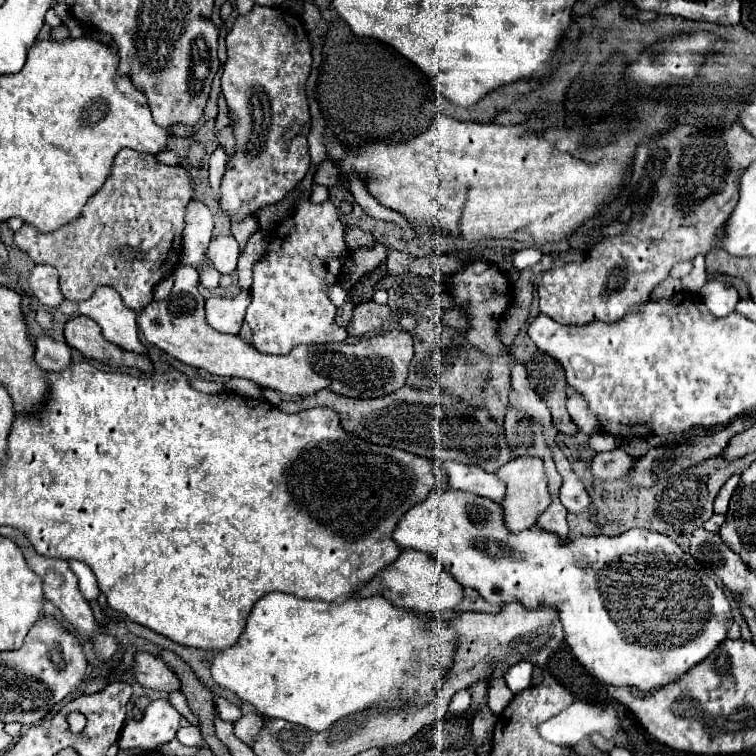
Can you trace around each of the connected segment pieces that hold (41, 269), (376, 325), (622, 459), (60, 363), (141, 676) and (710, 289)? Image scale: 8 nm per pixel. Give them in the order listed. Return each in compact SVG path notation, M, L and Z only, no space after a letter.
M35 265L35 269L29 275L29 287L33 295L51 309L57 309L65 301L65 295L59 287L59 273L55 267Z
M373 301L357 305L353 309L353 319L351 325L347 327L349 335L365 335L369 331L381 331L383 325L391 319L391 311L387 305L377 305Z
M613 449L607 453L597 453L593 463L591 463L591 473L597 479L603 481L611 481L611 479L619 479L619 477L627 477L629 471L635 465L635 457L631 457L627 451Z
M39 337L35 349L37 365L49 373L61 373L71 365L71 347L67 343L53 341L51 337Z
M137 653L135 655L135 667L133 667L133 677L139 685L173 693L181 689L179 677L167 667L167 663L161 661L161 657L153 653Z
M709 279L699 295L715 317L727 317L731 311L735 311L735 305L739 301L735 287L721 279Z

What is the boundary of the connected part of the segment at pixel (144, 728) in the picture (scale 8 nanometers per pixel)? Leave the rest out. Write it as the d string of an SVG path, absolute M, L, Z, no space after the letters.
M167 699L151 701L141 721L125 721L119 737L119 747L147 751L157 745L169 743L179 729L179 719L181 715Z

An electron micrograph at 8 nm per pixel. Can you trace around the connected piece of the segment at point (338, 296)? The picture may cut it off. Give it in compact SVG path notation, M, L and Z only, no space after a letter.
M333 285L333 287L329 289L329 297L331 297L331 301L333 301L337 307L341 307L343 303L349 301L349 293L347 293L341 285Z

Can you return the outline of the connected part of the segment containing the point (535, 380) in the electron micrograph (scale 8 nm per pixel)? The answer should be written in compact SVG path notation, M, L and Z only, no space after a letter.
M537 351L527 363L527 375L529 381L533 385L533 389L537 391L537 395L545 401L545 405L551 411L553 417L553 425L561 431L561 433L575 433L577 425L571 421L567 409L565 409L565 399L567 399L567 381L565 381L565 371L559 365L557 359L553 359L547 353Z

